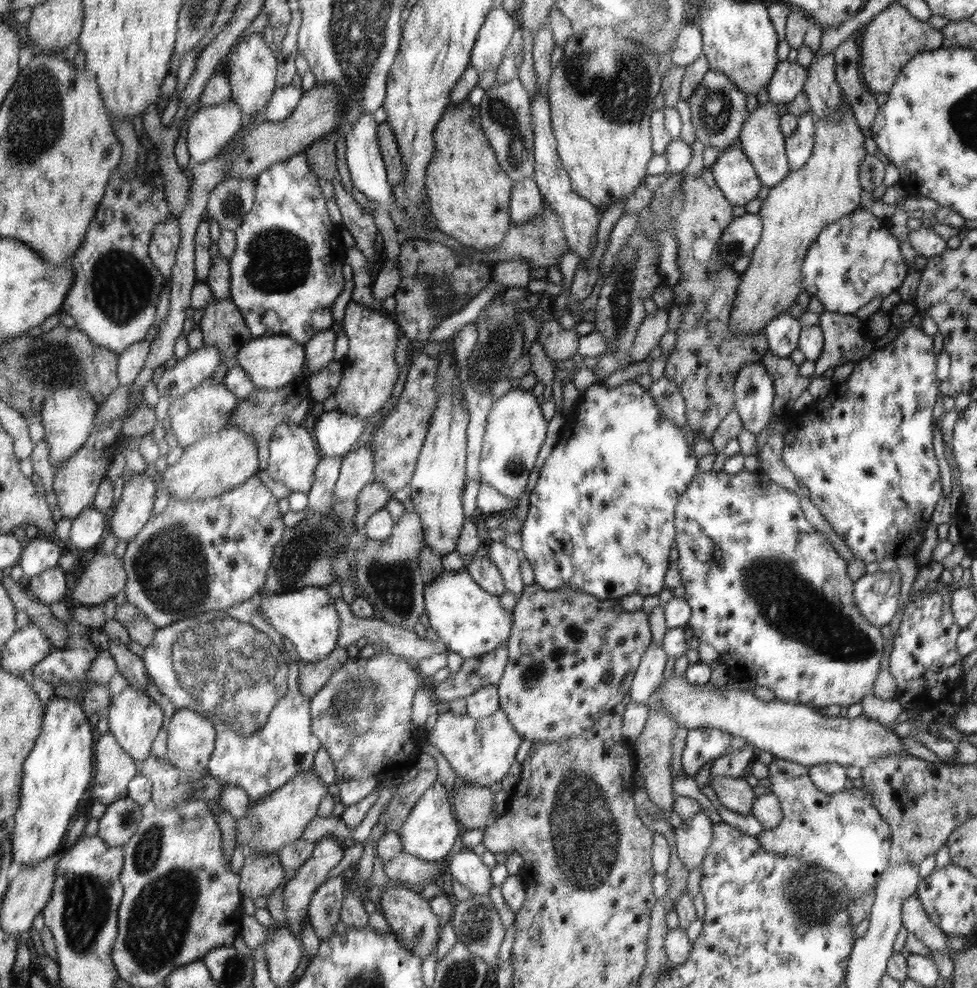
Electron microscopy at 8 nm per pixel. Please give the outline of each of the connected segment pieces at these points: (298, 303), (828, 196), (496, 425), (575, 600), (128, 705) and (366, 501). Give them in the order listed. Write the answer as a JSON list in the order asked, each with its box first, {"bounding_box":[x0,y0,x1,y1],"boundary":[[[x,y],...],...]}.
[{"bounding_box":[228,152,347,345],"boundary":[[[305,152],[292,155],[264,170],[255,180],[255,200],[243,224],[235,230],[236,251],[228,259],[230,296],[239,307],[254,337],[289,336],[306,345],[316,333],[332,326],[332,304],[344,288],[342,262],[347,248],[340,241],[339,226],[330,222],[326,197],[312,172]]]},{"bounding_box":[730,94,866,334],"boundary":[[[844,94],[841,101],[843,102],[842,107],[836,111],[838,117],[834,121],[814,122],[814,148],[805,165],[797,171],[791,170],[780,184],[770,187],[768,196],[762,201],[759,210],[760,218],[763,221],[762,240],[751,254],[750,265],[741,274],[734,309],[731,310],[730,327],[731,332],[735,332],[735,334],[759,332],[773,318],[792,308],[798,294],[802,292],[800,268],[803,268],[802,260],[810,252],[811,245],[818,240],[819,234],[831,222],[854,213],[860,207],[860,199],[865,195],[858,174],[860,163],[866,156],[864,134],[860,132],[854,111]]]},{"bounding_box":[480,388,546,499],"boundary":[[[511,388],[494,401],[485,426],[482,451],[480,452],[480,481],[490,484],[508,499],[518,499],[528,487],[530,472],[536,464],[538,450],[546,438],[546,418],[540,404],[528,389]]]},{"bounding_box":[497,584,650,743],"boundary":[[[538,584],[525,586],[524,591],[513,609],[513,630],[511,638],[508,640],[508,654],[510,661],[507,665],[506,672],[503,673],[503,678],[498,682],[497,689],[499,692],[499,708],[501,708],[506,716],[509,716],[510,722],[514,727],[514,731],[526,741],[532,743],[550,743],[566,741],[571,737],[581,736],[588,731],[602,718],[608,714],[616,704],[620,704],[626,696],[626,692],[631,690],[630,684],[633,684],[632,678],[635,678],[636,670],[639,670],[638,664],[643,658],[648,645],[650,645],[650,626],[648,626],[648,616],[640,611],[625,611],[623,605],[618,599],[605,600],[595,598],[584,592],[576,590],[542,590]]]},{"bounding_box":[105,685,162,767],"boundary":[[[128,685],[116,698],[112,698],[105,712],[108,714],[109,732],[140,767],[150,756],[152,742],[162,728],[162,710],[146,696],[146,691],[139,692],[137,688]]]},{"bounding_box":[354,480,392,531],"boundary":[[[376,480],[368,483],[356,499],[356,514],[354,514],[354,527],[356,531],[363,531],[366,522],[379,510],[386,506],[386,502],[392,499],[392,495],[386,491],[386,487]]]}]

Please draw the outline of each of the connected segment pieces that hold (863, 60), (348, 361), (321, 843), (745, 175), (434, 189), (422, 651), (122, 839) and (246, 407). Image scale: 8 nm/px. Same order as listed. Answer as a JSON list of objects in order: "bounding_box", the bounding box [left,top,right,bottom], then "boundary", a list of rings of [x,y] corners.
[{"bounding_box":[859,2,944,94],"boundary":[[[895,2],[880,12],[862,31],[860,42],[859,69],[865,85],[875,94],[888,92],[898,80],[903,66],[918,54],[941,49],[944,44],[943,32],[917,20]]]},{"bounding_box":[334,300,401,420],"boundary":[[[354,300],[348,304],[344,319],[340,323],[339,328],[346,332],[349,340],[349,349],[341,361],[344,370],[337,391],[334,393],[334,398],[338,402],[338,410],[354,417],[370,420],[372,416],[379,414],[380,410],[386,406],[387,401],[392,396],[392,388],[394,388],[394,384],[396,384],[398,375],[401,372],[399,364],[396,363],[396,352],[397,348],[399,348],[401,328],[392,319],[384,317],[384,313],[379,313]]]},{"bounding_box":[283,835,345,937],"boundary":[[[327,835],[315,843],[312,851],[312,856],[297,869],[296,875],[288,880],[285,887],[285,897],[283,900],[284,916],[286,916],[286,926],[292,930],[292,934],[297,937],[300,935],[300,929],[303,927],[303,920],[309,912],[311,898],[315,891],[322,885],[328,878],[330,870],[336,866],[344,856],[345,847],[342,843],[338,842],[333,836]]]},{"bounding_box":[711,148,763,206],"boundary":[[[741,148],[722,150],[711,171],[719,189],[736,206],[745,206],[754,200],[763,186],[755,167]]]},{"bounding_box":[427,99,515,251],"boundary":[[[468,99],[447,107],[444,122],[440,122],[440,130],[436,130],[435,151],[436,162],[432,162],[432,170],[428,170],[427,192],[435,225],[446,236],[476,251],[497,248],[505,240],[512,225],[509,204],[512,187],[515,184],[507,171],[499,165],[495,151],[488,142],[479,108],[473,106]]]},{"bounding_box":[334,598,449,661],"boundary":[[[341,598],[335,600],[334,607],[336,607],[340,619],[340,632],[338,637],[338,648],[346,649],[350,644],[356,644],[360,638],[367,638],[369,643],[384,644],[384,648],[388,649],[391,653],[399,654],[402,658],[414,658],[420,661],[422,658],[430,658],[434,654],[447,653],[449,650],[442,642],[433,642],[430,639],[421,638],[416,635],[414,630],[406,630],[401,626],[394,626],[388,621],[380,618],[377,614],[369,618],[359,618],[354,615],[350,607]]]},{"bounding_box":[97,796,143,845],"boundary":[[[128,796],[107,805],[105,813],[99,819],[97,835],[109,845],[126,845],[143,820],[140,811],[139,803]]]},{"bounding_box":[228,382,308,472],"boundary":[[[290,382],[289,386],[278,388],[276,390],[262,390],[255,388],[253,393],[244,400],[239,400],[236,408],[229,416],[228,424],[234,426],[242,426],[253,436],[255,445],[260,451],[260,466],[259,472],[265,472],[268,467],[268,443],[270,442],[272,433],[280,424],[300,424],[306,418],[308,412],[308,402],[296,404],[292,396],[294,396],[294,382]]]}]

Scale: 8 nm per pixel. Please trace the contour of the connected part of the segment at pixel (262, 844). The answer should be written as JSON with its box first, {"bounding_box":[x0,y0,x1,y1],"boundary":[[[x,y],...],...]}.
{"bounding_box":[236,769,327,854],"boundary":[[[313,769],[299,774],[268,796],[251,801],[249,813],[236,819],[236,840],[242,844],[243,854],[277,854],[285,844],[301,838],[305,828],[320,815],[318,807],[327,792],[327,786],[320,782]]]}

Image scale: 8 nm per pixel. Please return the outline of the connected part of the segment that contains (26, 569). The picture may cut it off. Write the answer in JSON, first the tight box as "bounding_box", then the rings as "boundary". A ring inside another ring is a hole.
{"bounding_box":[20,538,62,578],"boundary":[[[47,538],[28,540],[23,556],[20,557],[23,575],[34,578],[41,572],[56,567],[62,555],[62,545],[54,541],[51,542]]]}

